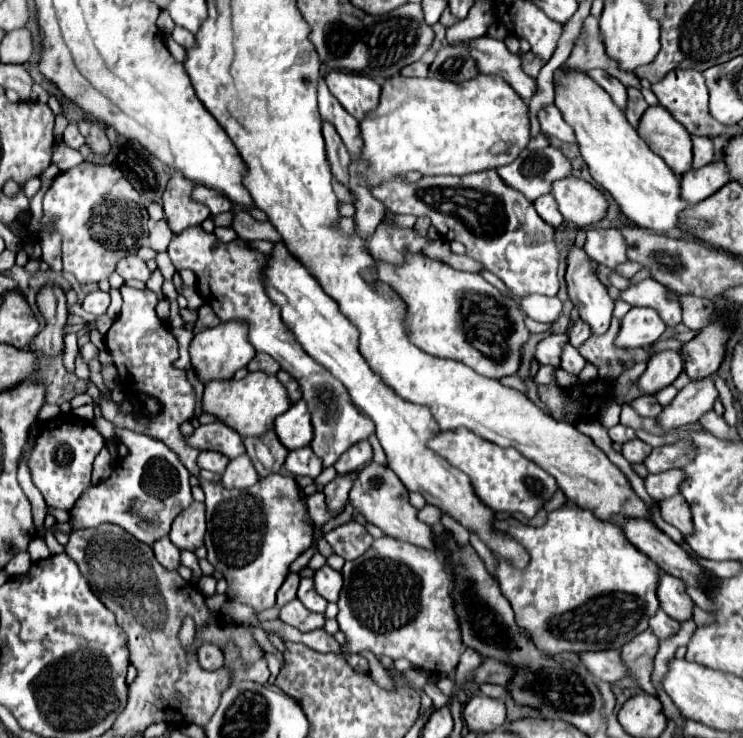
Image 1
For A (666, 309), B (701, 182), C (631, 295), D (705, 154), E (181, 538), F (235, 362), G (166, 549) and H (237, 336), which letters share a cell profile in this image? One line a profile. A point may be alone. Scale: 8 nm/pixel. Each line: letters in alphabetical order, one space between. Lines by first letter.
A C
B
D
E
F H
G

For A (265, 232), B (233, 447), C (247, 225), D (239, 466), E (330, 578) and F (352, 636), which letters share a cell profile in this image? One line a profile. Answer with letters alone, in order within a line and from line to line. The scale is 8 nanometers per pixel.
A C
B
D
E
F

